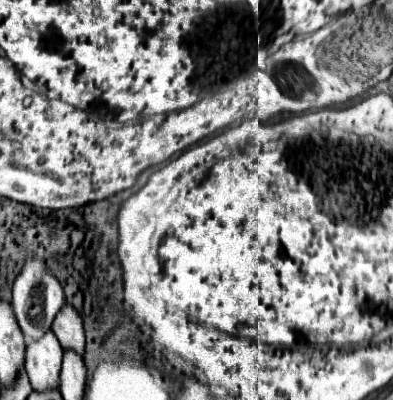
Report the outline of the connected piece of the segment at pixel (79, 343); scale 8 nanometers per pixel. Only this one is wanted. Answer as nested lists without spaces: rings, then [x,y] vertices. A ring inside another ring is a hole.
[[[64,303],[62,311],[54,317],[52,331],[64,349],[74,349],[80,355],[84,353],[82,317],[78,315],[78,311],[74,311],[74,307],[70,307],[70,303]]]

